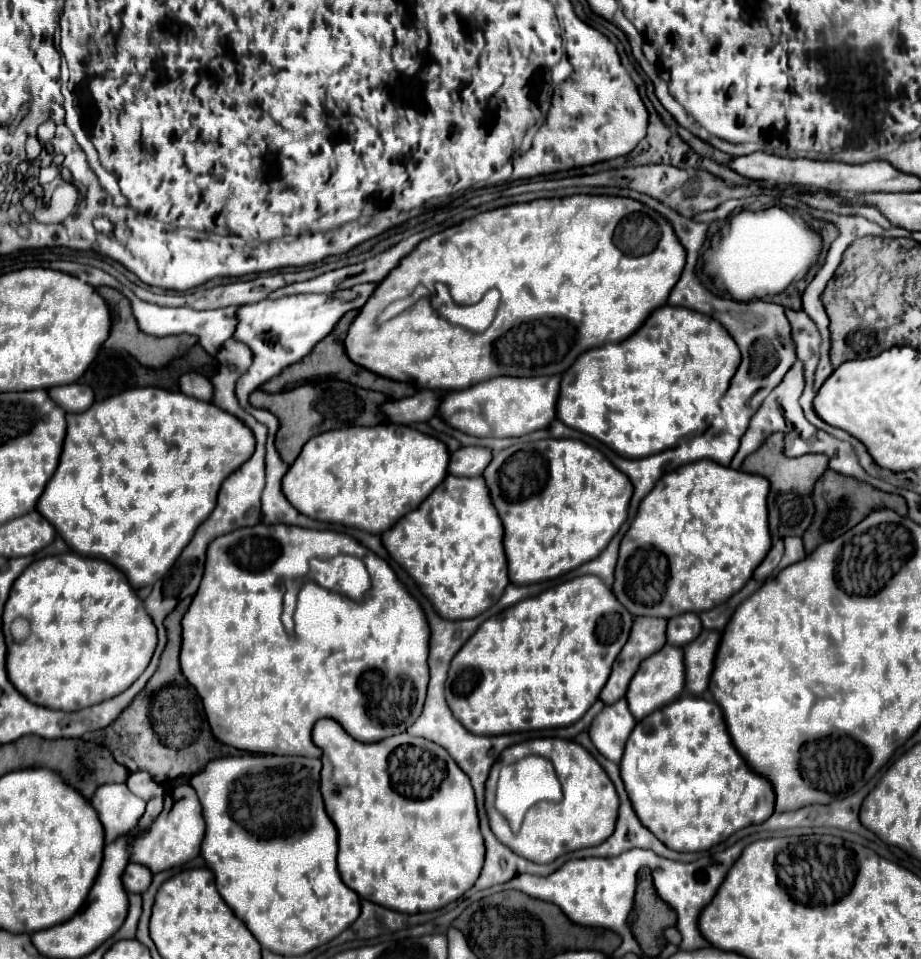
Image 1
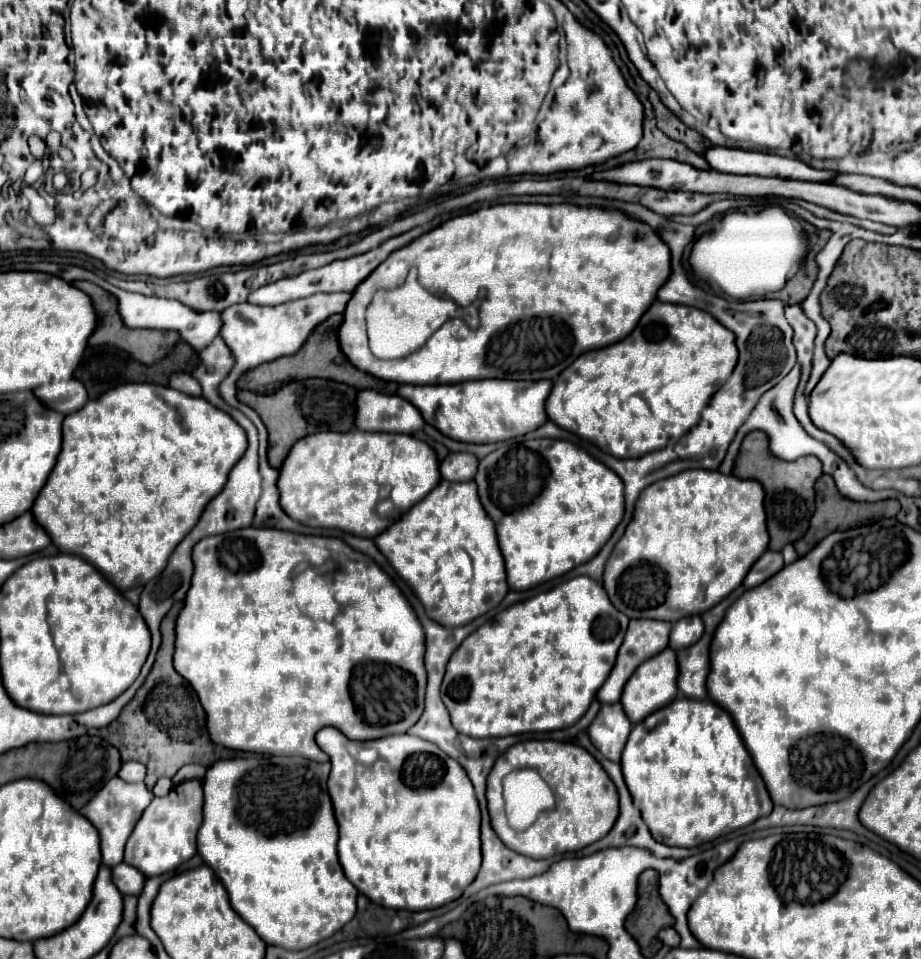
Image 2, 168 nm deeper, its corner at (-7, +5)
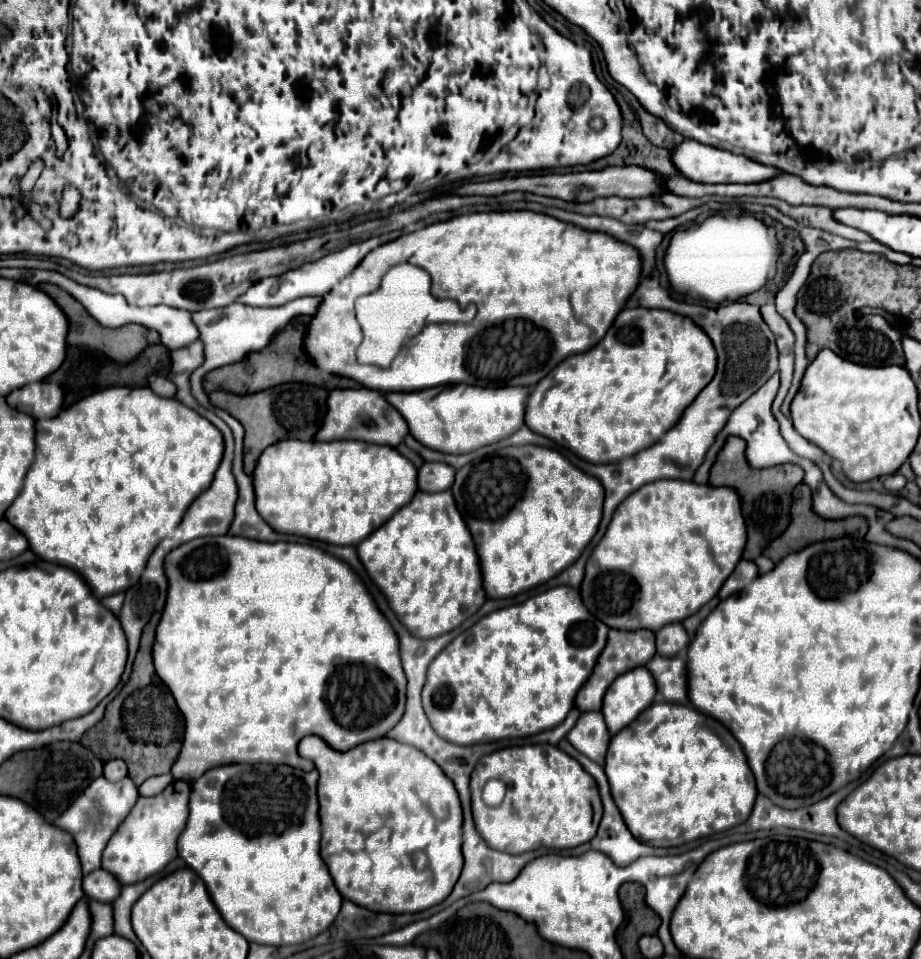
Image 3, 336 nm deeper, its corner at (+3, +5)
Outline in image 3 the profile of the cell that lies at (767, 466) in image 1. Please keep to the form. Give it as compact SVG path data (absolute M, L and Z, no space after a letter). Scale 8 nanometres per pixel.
M730 436L722 450L716 456L716 462L710 468L710 486L728 486L734 488L740 496L742 502L742 516L746 520L746 530L748 530L748 542L744 548L744 560L756 560L762 550L778 538L788 522L790 522L790 506L792 506L792 490L802 482L804 472L800 466L794 464L782 464L766 470L752 470L744 458L746 442L738 436Z

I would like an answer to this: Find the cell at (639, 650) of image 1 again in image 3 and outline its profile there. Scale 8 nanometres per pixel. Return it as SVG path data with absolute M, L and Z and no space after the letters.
M610 630L608 632L608 642L606 648L602 650L592 676L588 678L588 682L580 688L580 694L576 694L576 702L574 706L584 712L584 710L600 710L602 706L602 698L608 690L608 686L624 672L636 668L636 666L646 666L648 660L656 654L656 646L654 646L654 632L650 630L634 630L634 632L626 632L626 630Z

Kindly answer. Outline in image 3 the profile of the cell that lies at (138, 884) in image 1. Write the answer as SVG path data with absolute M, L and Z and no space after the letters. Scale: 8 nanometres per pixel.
M94 870L92 874L84 876L82 880L82 890L86 894L86 898L90 900L98 900L98 902L114 902L120 894L120 884L118 880L108 874L106 870Z

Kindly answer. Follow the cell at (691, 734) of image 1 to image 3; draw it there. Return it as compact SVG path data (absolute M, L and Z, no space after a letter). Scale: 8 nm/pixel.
M656 702L636 722L612 736L604 772L628 830L638 842L650 846L682 846L684 842L730 830L746 822L756 800L754 774L748 768L746 778L746 756L736 738L714 718L682 704Z

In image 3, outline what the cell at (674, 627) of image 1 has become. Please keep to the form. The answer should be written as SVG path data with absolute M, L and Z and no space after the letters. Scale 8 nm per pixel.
M668 624L656 632L656 652L660 656L678 656L688 648L688 634L682 624Z

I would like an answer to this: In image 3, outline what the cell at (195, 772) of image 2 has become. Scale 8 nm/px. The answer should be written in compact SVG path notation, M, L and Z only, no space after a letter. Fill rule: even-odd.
M226 534L196 538L192 542L174 548L164 560L164 574L168 578L168 596L160 624L156 628L152 660L156 674L170 688L186 720L184 746L180 750L182 754L176 758L176 764L172 764L172 776L176 780L194 782L196 778L200 778L200 774L204 774L212 766L226 766L236 762L268 762L300 768L300 756L296 752L296 746L308 734L316 734L324 742L328 742L328 746L332 746L334 750L346 752L366 740L382 738L402 718L406 704L406 676L400 664L398 638L388 620L376 608L362 580L354 574L354 570L346 562L308 544L290 544L290 542L270 544ZM286 700L290 708L284 706Z

